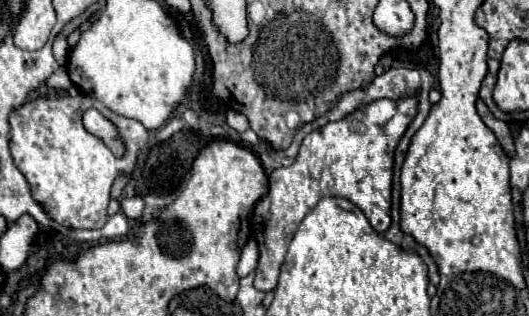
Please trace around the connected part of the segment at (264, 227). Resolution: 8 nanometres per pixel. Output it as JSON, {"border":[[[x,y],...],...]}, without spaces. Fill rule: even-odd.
{"border":[[[418,97],[372,101],[340,121],[332,121],[316,131],[310,131],[300,145],[296,161],[290,167],[272,171],[270,191],[254,207],[254,239],[260,247],[260,261],[254,279],[256,289],[272,291],[278,285],[286,249],[300,221],[322,197],[350,199],[364,211],[378,233],[384,233],[390,227],[394,151],[404,131],[416,117],[416,111]]]}

